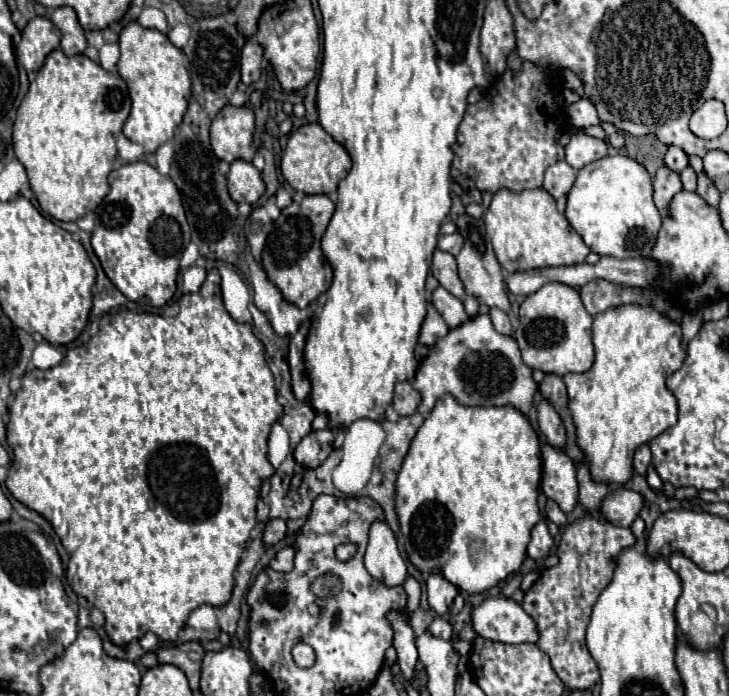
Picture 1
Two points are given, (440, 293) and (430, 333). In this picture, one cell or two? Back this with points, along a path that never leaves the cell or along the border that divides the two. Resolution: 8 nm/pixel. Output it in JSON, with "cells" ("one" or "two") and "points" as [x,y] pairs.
{"cells":"two","points":[[430,299],[432,300],[434,307],[436,307],[436,309],[440,312],[440,315],[442,315],[444,321],[448,324],[448,327],[451,330]]}

